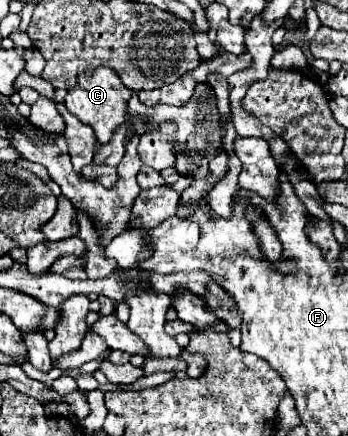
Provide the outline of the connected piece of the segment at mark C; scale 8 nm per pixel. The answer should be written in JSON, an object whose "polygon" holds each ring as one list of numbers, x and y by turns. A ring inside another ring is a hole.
{"polygon":[[98,67,94,71,80,73,78,83,68,89,64,103,72,115,76,115,82,123,94,129,98,143,106,143,110,141,110,133,114,133,114,129,118,129,118,125,122,125,122,121,126,119,126,107,130,97,132,97,132,91,126,89,126,85,120,81,114,69]]}

